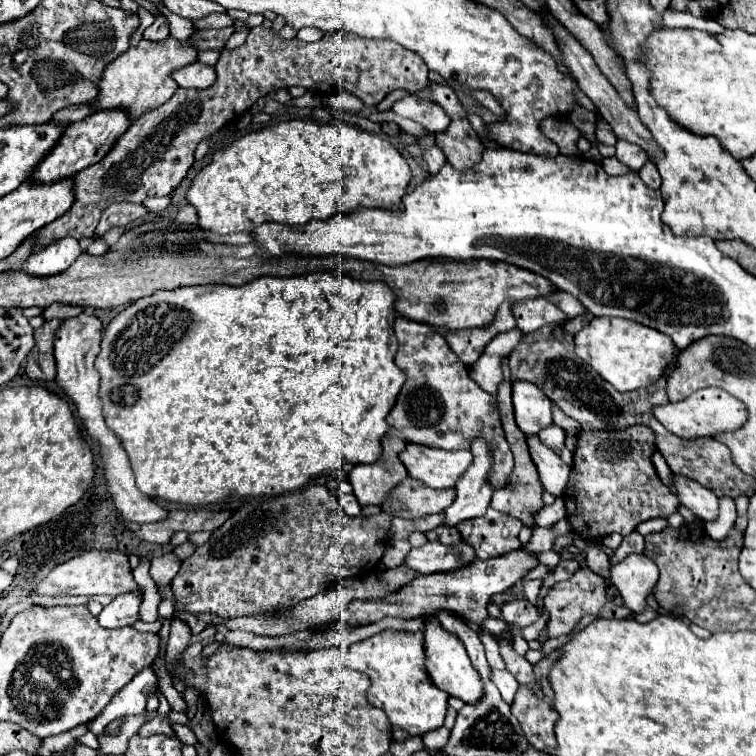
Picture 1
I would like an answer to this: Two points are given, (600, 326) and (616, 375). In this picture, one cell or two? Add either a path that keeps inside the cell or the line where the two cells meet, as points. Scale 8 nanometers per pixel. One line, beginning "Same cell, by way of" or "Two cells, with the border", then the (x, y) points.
Same cell, by way of (599, 346)

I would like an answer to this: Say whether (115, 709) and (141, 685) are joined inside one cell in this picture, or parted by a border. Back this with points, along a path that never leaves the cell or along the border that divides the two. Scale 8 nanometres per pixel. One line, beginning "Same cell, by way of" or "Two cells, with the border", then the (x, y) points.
Same cell, by way of (116, 709), (132, 693)

